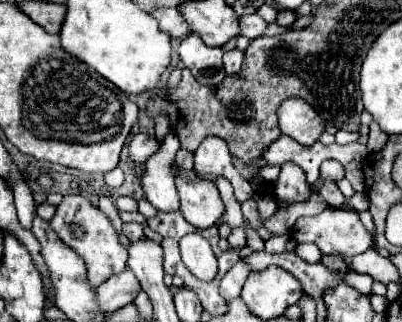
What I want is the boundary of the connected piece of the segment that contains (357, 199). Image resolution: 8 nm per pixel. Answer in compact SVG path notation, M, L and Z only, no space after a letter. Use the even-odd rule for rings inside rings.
M356 192L346 203L357 212L359 209L369 209L370 203L365 192Z

